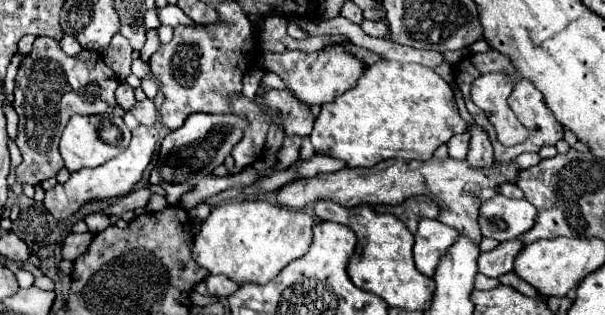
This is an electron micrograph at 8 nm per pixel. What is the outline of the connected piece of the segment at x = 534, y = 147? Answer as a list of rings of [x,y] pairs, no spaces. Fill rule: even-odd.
[[[525,77],[515,79],[515,87],[509,97],[509,107],[513,109],[517,119],[529,129],[531,137],[525,143],[513,145],[513,147],[493,145],[495,159],[509,161],[519,157],[525,151],[537,153],[543,145],[557,143],[563,137],[563,127],[553,117],[553,111],[545,107],[545,99],[541,99],[541,91]]]

